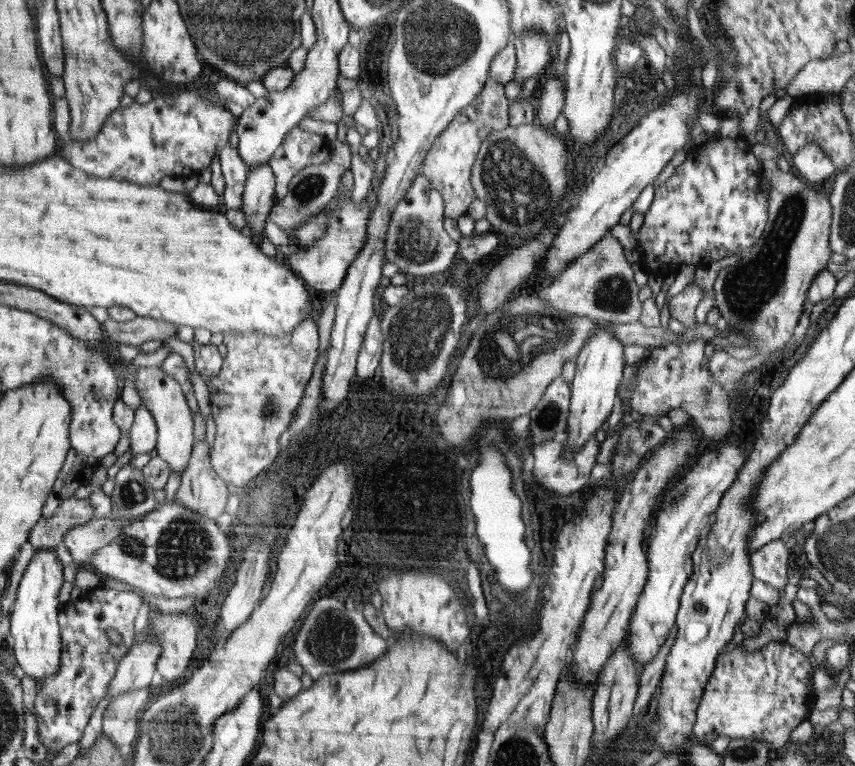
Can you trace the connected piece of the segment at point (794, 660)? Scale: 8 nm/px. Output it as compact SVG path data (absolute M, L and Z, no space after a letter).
M772 641L754 653L744 653L741 646L718 656L698 704L693 735L709 746L718 736L730 736L766 741L780 749L790 741L792 730L809 718L816 697L809 683L814 668L801 649L787 641Z

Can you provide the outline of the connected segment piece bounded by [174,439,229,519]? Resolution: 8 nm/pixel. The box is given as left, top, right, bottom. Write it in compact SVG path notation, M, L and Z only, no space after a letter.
M206 439L196 441L174 501L209 519L216 519L226 508L228 484L213 469L208 454Z

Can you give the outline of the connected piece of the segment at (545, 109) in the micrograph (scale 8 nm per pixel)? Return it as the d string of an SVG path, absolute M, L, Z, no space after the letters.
M547 74L548 80L542 84L539 95L540 106L536 121L545 128L553 128L559 114L563 112L566 102L565 82L563 76Z

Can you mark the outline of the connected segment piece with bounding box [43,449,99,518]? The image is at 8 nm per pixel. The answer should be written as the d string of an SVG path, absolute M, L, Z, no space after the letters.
M74 449L69 450L62 472L55 481L54 491L47 498L43 517L54 516L62 502L74 496L76 489L88 485L98 466L98 457L88 456Z

